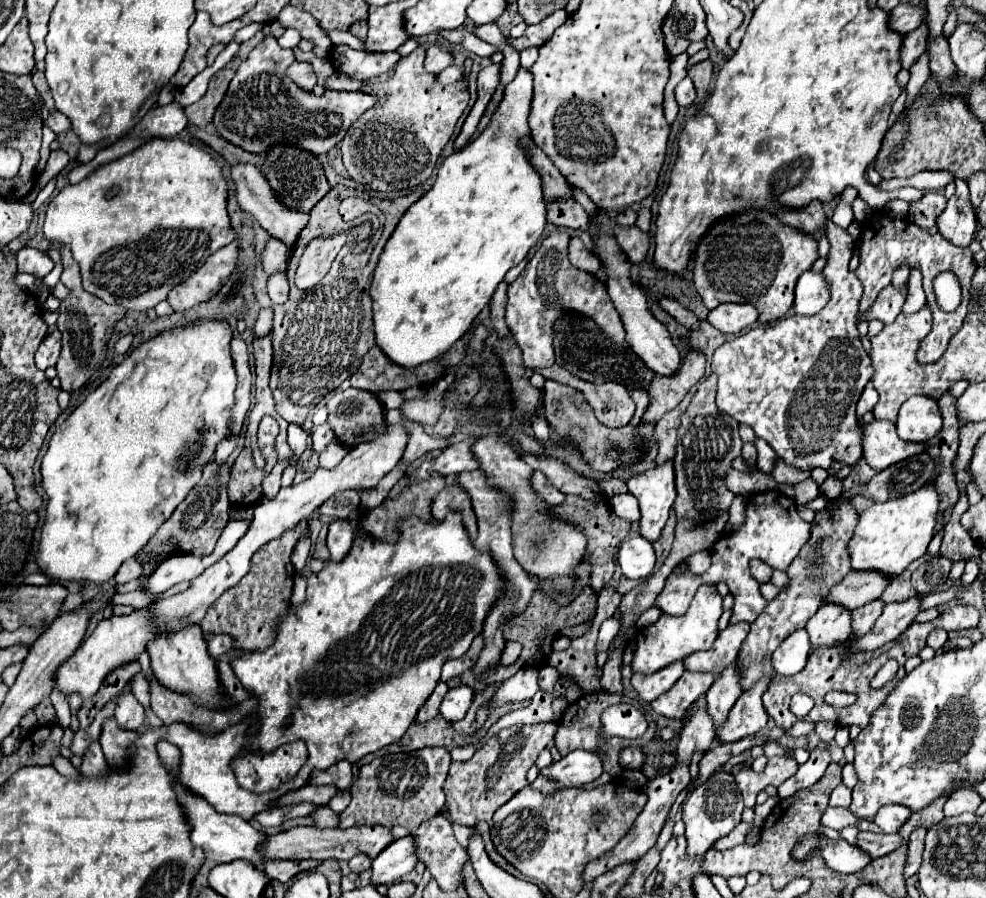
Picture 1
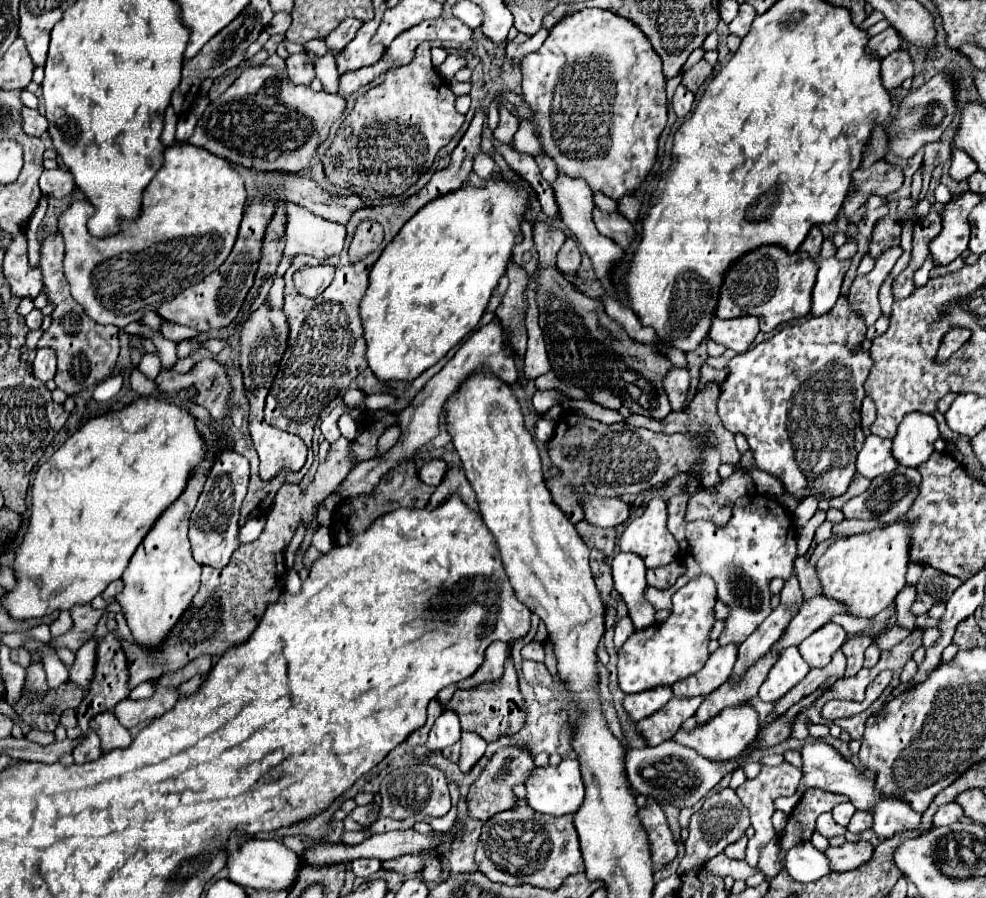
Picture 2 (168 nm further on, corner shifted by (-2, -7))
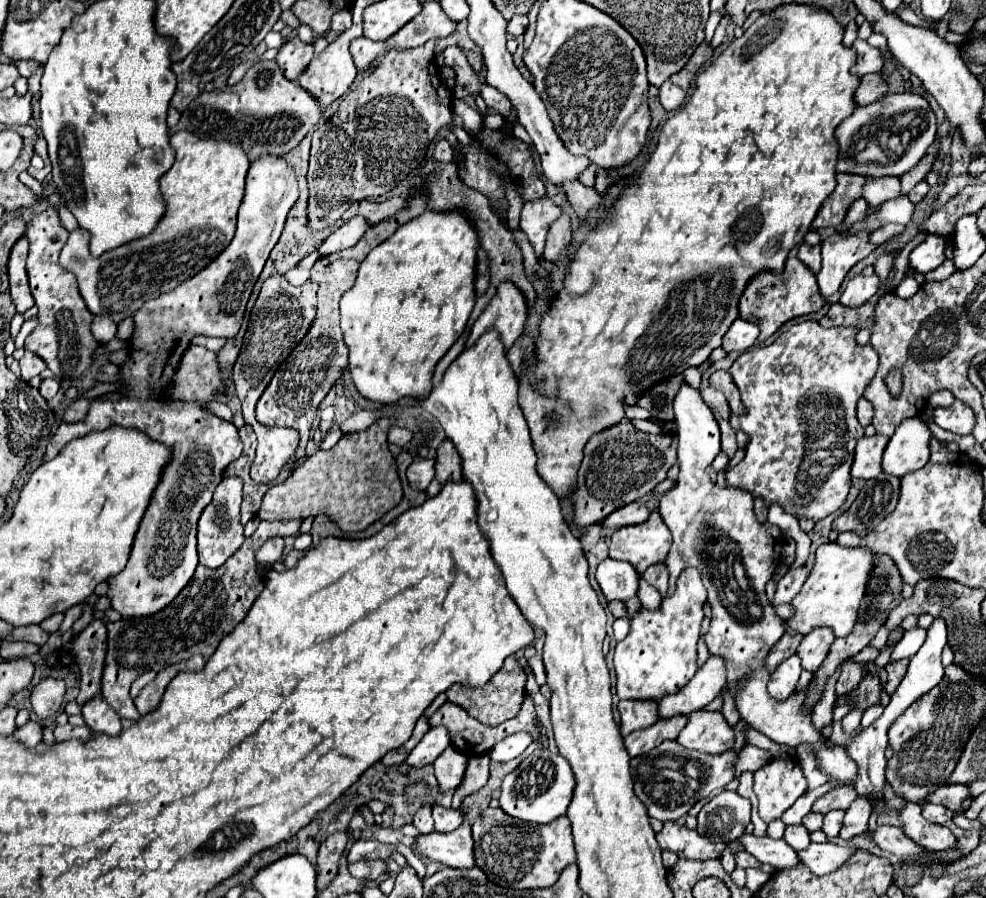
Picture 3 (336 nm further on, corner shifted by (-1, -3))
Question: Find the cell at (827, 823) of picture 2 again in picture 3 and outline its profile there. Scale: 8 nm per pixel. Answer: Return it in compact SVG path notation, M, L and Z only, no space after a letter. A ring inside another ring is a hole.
M807 813L805 817L803 817L803 825L809 829L809 833L813 833L813 831L819 831L821 829L821 825L823 825L823 815L821 813Z

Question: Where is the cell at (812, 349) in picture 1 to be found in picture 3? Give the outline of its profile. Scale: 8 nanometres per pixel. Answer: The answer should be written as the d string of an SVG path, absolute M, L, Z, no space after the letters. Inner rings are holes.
M801 321L801 323L795 323L789 327L789 331L781 333L771 345L765 345L765 347L759 347L759 349L751 349L751 351L745 351L741 353L735 363L731 365L731 375L733 375L733 381L741 393L741 403L745 407L745 415L735 415L731 413L729 415L729 425L733 425L735 431L743 431L749 435L749 445L747 445L747 453L743 457L743 461L733 467L731 471L725 473L725 479L727 479L727 485L737 485L737 487L743 487L747 489L749 493L753 495L761 495L767 505L771 503L779 503L785 511L797 515L797 517L809 517L809 519L823 519L827 517L829 513L837 511L845 499L847 499L847 493L849 493L849 487L851 487L851 463L853 463L853 451L855 451L855 445L857 441L863 437L863 427L861 423L857 421L857 415L855 415L855 405L859 401L859 397L863 395L863 389L865 385L869 383L869 379L875 375L877 371L877 351L871 347L871 345L859 345L855 341L855 335L857 335L857 327L821 327L819 321Z

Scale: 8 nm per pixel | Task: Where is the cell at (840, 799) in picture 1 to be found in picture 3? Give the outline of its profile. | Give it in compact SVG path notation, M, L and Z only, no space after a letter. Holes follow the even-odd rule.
M841 809L837 811L829 811L825 815L825 823L823 823L823 833L827 833L827 837L835 837L839 835L839 829L841 829L841 821L843 821L845 813Z

